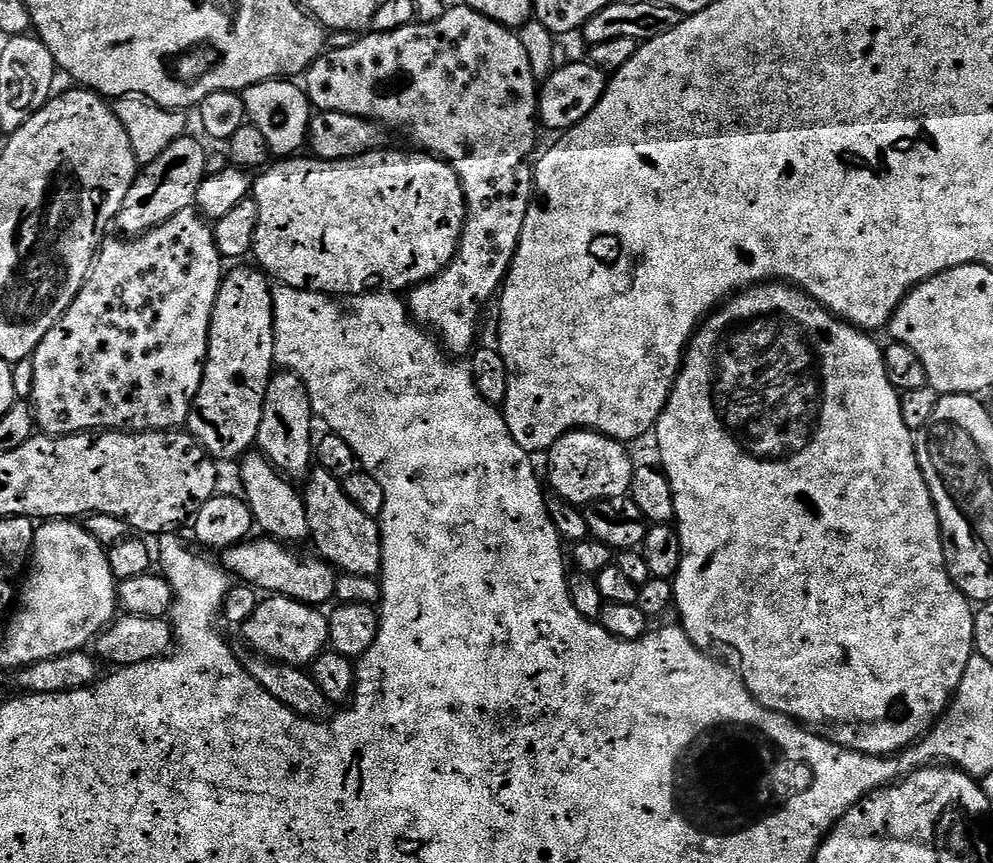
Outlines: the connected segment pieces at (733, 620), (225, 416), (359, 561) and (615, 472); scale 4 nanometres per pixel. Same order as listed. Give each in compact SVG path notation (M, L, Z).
M765 282L757 284L747 290L741 290L731 297L715 314L708 317L696 329L692 335L692 341L688 343L688 351L684 354L684 365L676 375L676 381L672 383L672 393L664 407L664 413L658 418L654 429L656 444L660 447L659 467L668 476L670 486L674 490L674 510L676 519L674 527L680 533L680 569L674 577L676 599L674 612L680 615L679 627L702 651L711 653L727 663L729 668L735 668L736 673L742 678L746 690L766 710L774 710L783 716L789 716L798 724L803 724L817 733L823 734L838 746L860 752L863 756L895 756L904 748L911 747L916 741L925 739L936 727L937 720L943 716L951 703L962 676L966 673L967 664L974 653L974 622L976 612L973 601L963 596L958 586L950 578L946 558L944 557L944 543L940 537L940 519L936 513L936 507L932 501L932 495L924 475L920 469L920 460L916 457L917 441L914 434L906 426L902 419L900 409L900 393L890 382L886 374L886 362L884 361L884 348L872 341L869 333L856 328L853 324L847 324L839 316L835 316L830 310L826 310L813 296L806 294L801 288L787 282Z
M236 266L236 268L227 273L224 279L220 281L220 289L218 290L218 298L214 302L214 310L212 311L212 321L210 322L210 334L208 335L208 360L204 364L204 381L200 387L200 392L196 395L196 403L192 413L188 416L186 425L187 431L192 433L194 439L203 446L205 452L217 462L223 460L239 461L241 458L253 451L256 439L258 438L258 426L262 426L262 410L266 402L266 390L268 383L272 381L274 375L274 365L276 364L276 355L274 354L274 314L272 313L272 298L274 295L273 285L270 283L269 277L265 275L259 267L240 268L244 266Z
M319 466L313 467L302 495L310 522L308 535L320 551L316 552L341 573L379 577L384 566L384 542L380 539L379 523L350 502L342 481L334 478L334 474L326 474Z
M577 430L567 432L554 446L549 448L546 459L552 469L548 472L547 483L552 483L551 491L566 502L577 506L587 506L605 500L628 496L632 491L632 470L634 461L619 440L612 440L600 432Z

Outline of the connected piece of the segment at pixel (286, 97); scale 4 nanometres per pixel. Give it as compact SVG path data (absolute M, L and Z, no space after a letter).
M288 78L263 80L254 86L245 88L242 93L242 108L247 119L262 135L270 146L273 157L292 158L301 147L305 147L308 138L308 124L314 115L314 109L308 102L308 93Z

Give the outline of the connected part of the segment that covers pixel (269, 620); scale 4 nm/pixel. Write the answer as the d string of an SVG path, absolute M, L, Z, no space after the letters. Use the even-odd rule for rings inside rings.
M269 595L259 601L254 612L244 621L243 643L252 651L268 657L269 660L277 660L280 664L311 665L330 644L329 617L322 613L324 612L319 607L294 601L289 597Z

